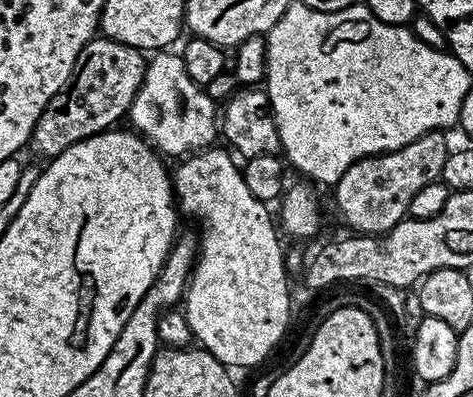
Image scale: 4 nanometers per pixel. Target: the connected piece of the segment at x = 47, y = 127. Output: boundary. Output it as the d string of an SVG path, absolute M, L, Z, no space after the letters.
M104 36L92 38L83 48L83 52L79 52L73 65L73 74L66 80L65 87L45 105L45 111L39 116L31 139L34 152L42 154L45 160L52 160L62 154L68 146L74 146L84 138L102 134L104 130L116 127L120 123L117 121L128 115L129 105L135 100L145 79L146 65L146 55L135 47Z

